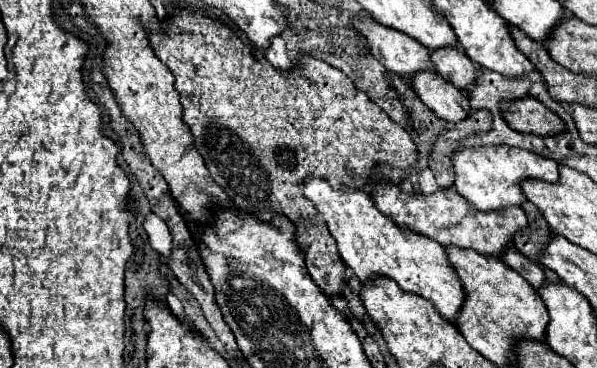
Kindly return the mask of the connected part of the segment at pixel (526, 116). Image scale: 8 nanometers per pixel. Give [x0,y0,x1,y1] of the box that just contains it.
[501,95,565,137]

